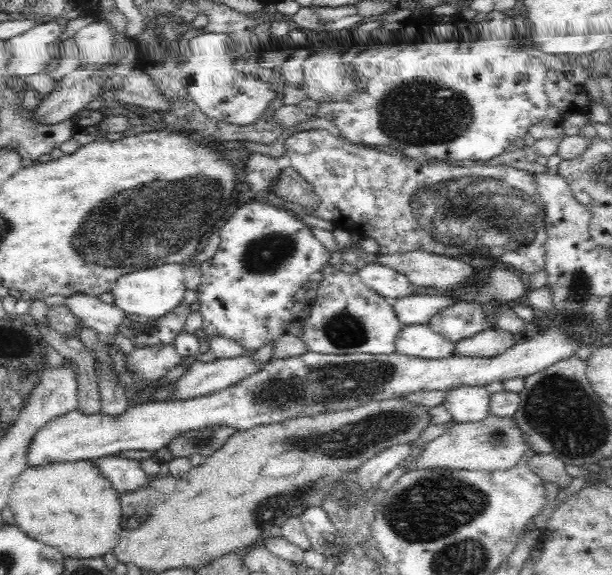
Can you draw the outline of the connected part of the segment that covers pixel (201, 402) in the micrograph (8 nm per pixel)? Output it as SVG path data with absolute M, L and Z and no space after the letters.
M548 330L547 332L542 332L542 334L536 336L532 340L521 340L519 339L518 343L508 349L506 352L502 352L498 356L492 358L482 358L482 357L472 357L472 356L464 356L464 355L452 355L448 358L442 359L423 359L423 358L416 358L411 356L402 355L400 353L392 353L389 355L371 355L366 353L356 353L351 355L335 355L335 354L322 354L317 352L304 352L302 356L294 356L285 359L274 359L271 358L268 362L264 363L264 366L258 370L258 372L254 372L252 376L246 376L244 380L238 382L238 384L234 384L234 386L228 386L228 388L223 388L222 390L213 392L209 395L202 395L199 397L194 397L188 400L172 400L172 401L164 401L164 402L156 402L156 401L148 401L146 403L142 403L139 405L129 405L124 412L120 414L120 416L106 416L101 412L98 414L85 414L80 412L78 409L71 410L66 414L54 417L51 421L48 421L42 428L38 429L38 432L34 435L34 438L29 442L27 453L26 453L26 464L27 468L33 468L37 466L44 466L47 464L54 464L54 463L65 463L65 462L74 462L77 460L93 460L94 458L102 458L102 456L110 456L115 455L120 452L124 452L124 450L160 450L160 448L167 446L167 444L172 440L175 436L181 434L181 432L188 432L193 430L198 430L204 428L208 425L228 425L230 427L234 427L240 431L250 430L250 428L254 428L257 426L267 425L267 424L274 424L284 419L293 419L298 417L313 417L314 415L319 415L325 412L334 412L334 411L343 411L346 409L356 408L358 406L362 406L363 404L369 403L370 401L381 401L381 400L388 400L392 398L392 396L400 396L400 394L410 394L410 392L420 392L420 391L446 391L450 390L450 388L458 388L458 386L476 386L476 387L484 387L490 382L504 382L504 380L510 380L510 378L526 378L526 376L532 376L535 372L540 372L542 369L545 369L547 366L554 364L556 361L567 359L568 357L572 357L576 350L580 347L584 346L581 345L581 342L573 340L565 334L564 331L561 330Z

